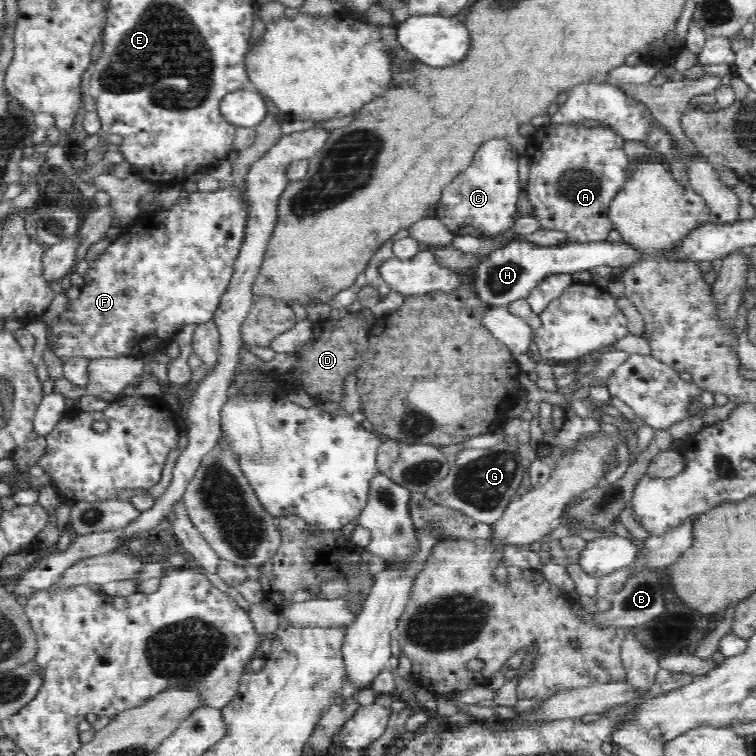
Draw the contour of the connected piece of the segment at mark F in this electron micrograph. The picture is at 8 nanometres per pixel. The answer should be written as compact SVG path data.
M234 186L222 187L220 190L208 192L189 193L187 198L179 197L175 204L166 210L160 211L143 211L127 228L130 240L122 246L118 246L118 240L112 242L107 249L98 256L98 258L89 263L89 268L82 276L85 283L80 287L80 295L76 299L70 299L68 310L60 316L58 322L54 322L49 328L50 333L47 334L48 350L52 350L53 359L57 359L57 364L68 362L70 358L78 358L85 356L88 360L96 360L96 358L118 358L118 356L132 356L136 358L144 358L149 353L163 350L165 344L170 342L174 336L178 335L185 326L200 325L211 322L214 319L215 311L220 305L222 294L228 290L230 278L234 274L234 262L242 248L244 242L244 232L246 232L246 220L248 220L248 202L244 199L238 188Z

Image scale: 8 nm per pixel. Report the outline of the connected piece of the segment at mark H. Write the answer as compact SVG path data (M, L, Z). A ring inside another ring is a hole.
M512 238L504 246L486 255L475 266L476 273L471 285L482 303L489 307L508 307L508 304L521 298L527 298L529 292L550 274L572 274L590 271L596 266L625 268L642 260L638 249L622 241L602 242L566 242L554 246L538 246L520 238Z

